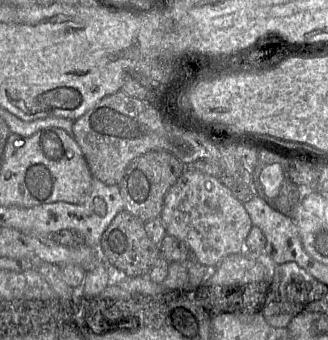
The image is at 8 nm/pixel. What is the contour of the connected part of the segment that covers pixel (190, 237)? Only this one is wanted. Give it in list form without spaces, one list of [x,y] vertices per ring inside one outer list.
[[[186,166],[167,192],[160,217],[166,233],[182,240],[207,268],[215,268],[227,255],[245,250],[245,240],[253,226],[244,203],[219,179]]]

